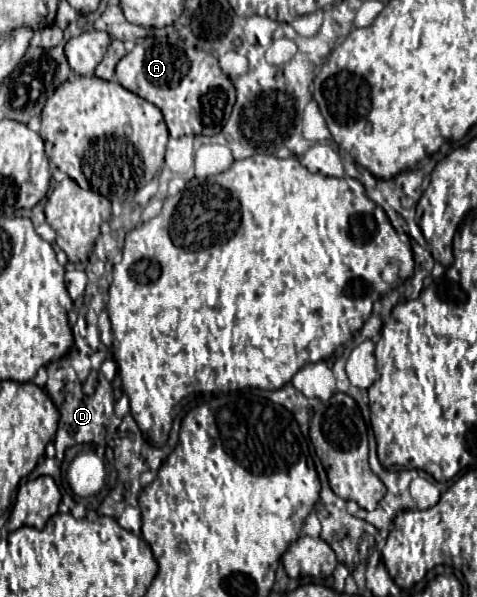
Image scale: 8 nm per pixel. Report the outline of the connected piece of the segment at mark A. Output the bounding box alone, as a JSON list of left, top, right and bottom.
[115,35,237,137]

